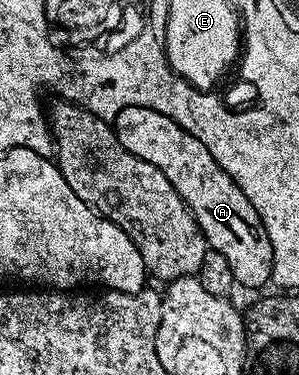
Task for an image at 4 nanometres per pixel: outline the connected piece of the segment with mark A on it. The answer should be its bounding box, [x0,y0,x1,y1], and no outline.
[113,107,273,288]

